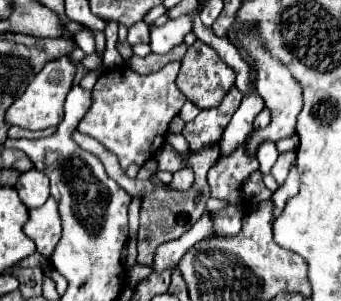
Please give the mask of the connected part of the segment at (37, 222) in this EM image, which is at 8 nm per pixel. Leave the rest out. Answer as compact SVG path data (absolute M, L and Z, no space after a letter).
M49 197L43 207L29 211L29 221L25 223L23 231L35 241L37 251L49 259L55 243L59 243L61 239L61 219L53 197Z

